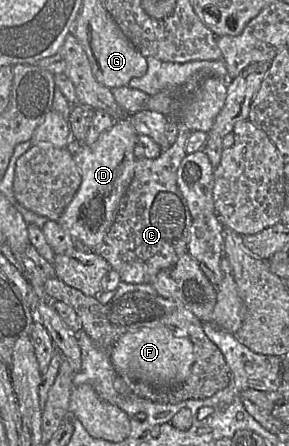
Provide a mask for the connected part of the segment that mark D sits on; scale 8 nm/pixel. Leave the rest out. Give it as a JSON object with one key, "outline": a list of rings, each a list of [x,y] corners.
{"outline":[[[129,118],[115,121],[114,125],[102,133],[99,138],[90,145],[83,144],[73,158],[81,173],[82,181],[73,199],[58,218],[58,224],[74,239],[78,239],[91,248],[99,246],[108,229],[113,224],[122,199],[130,185],[136,165],[134,147],[138,137]]]}

